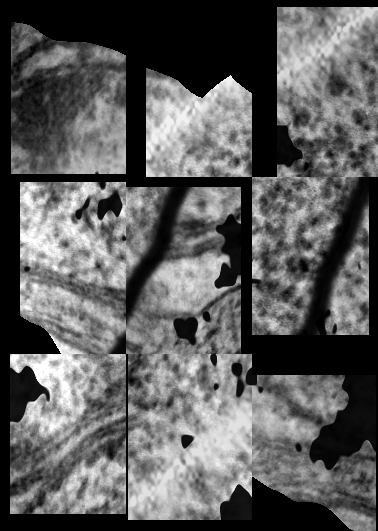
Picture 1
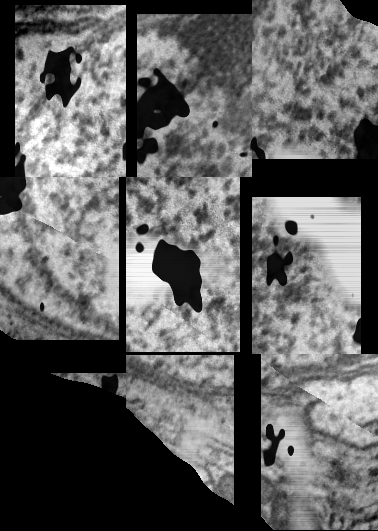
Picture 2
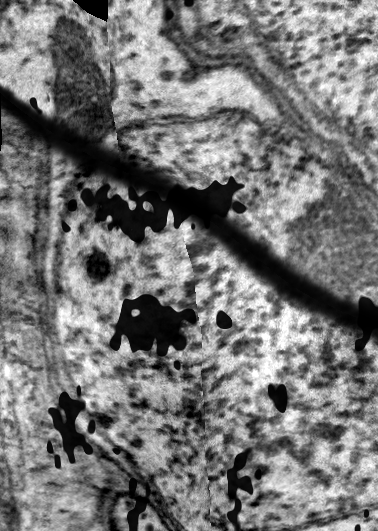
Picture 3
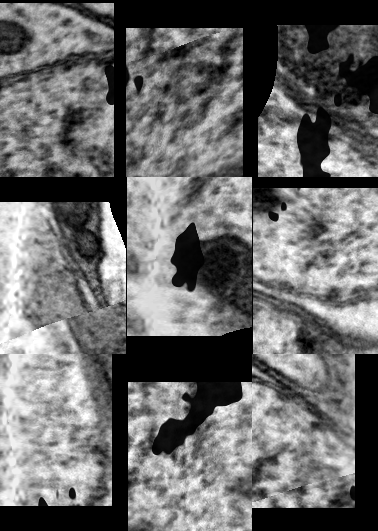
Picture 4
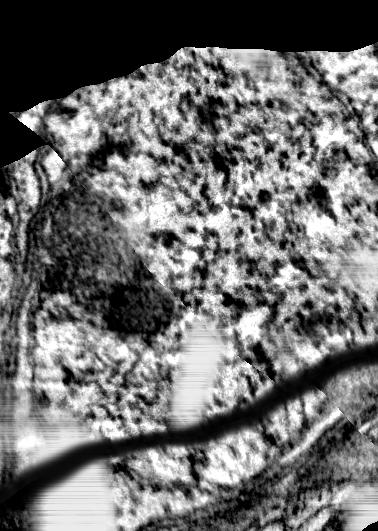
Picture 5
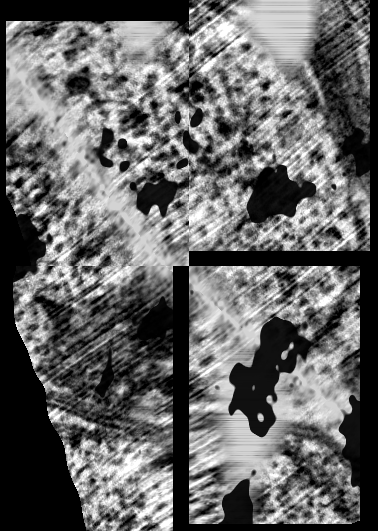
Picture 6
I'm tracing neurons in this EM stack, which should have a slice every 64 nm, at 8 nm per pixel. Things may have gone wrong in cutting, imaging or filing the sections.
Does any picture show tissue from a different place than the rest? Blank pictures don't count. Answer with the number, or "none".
none

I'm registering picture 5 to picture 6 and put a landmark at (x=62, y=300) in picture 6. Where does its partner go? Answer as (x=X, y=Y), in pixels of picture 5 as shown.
(x=117, y=163)

